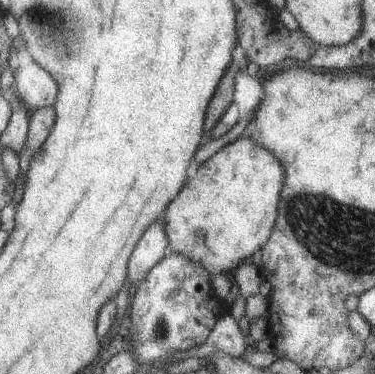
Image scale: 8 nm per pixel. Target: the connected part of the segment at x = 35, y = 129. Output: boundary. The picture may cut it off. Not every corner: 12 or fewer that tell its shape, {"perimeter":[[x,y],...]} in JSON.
{"perimeter":[[53,108],[29,111],[26,143],[19,165],[26,170],[32,155],[50,135]]}

